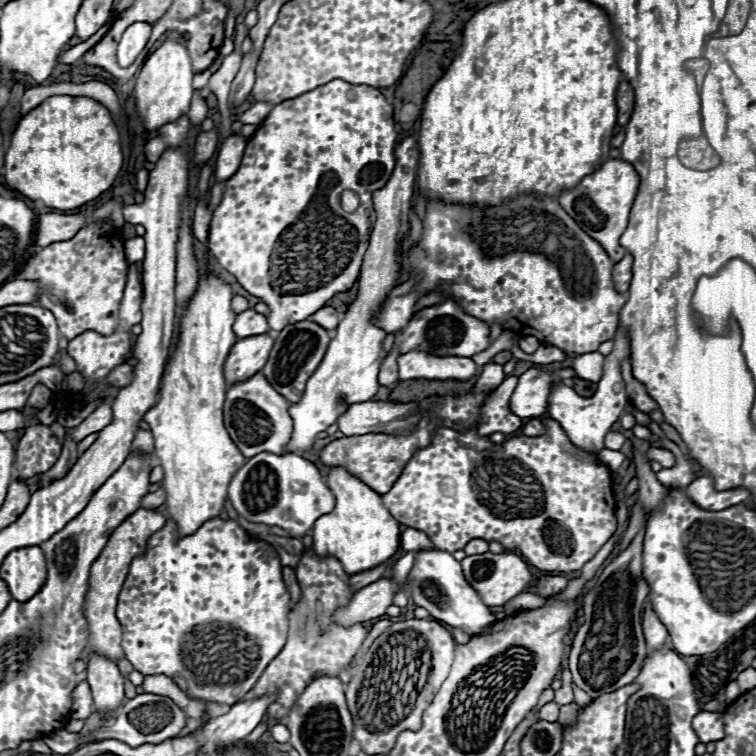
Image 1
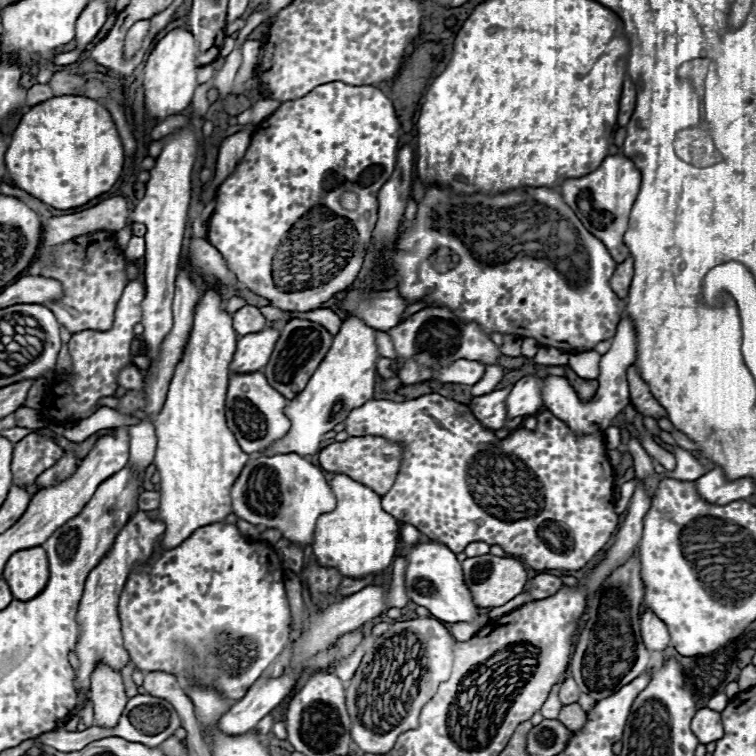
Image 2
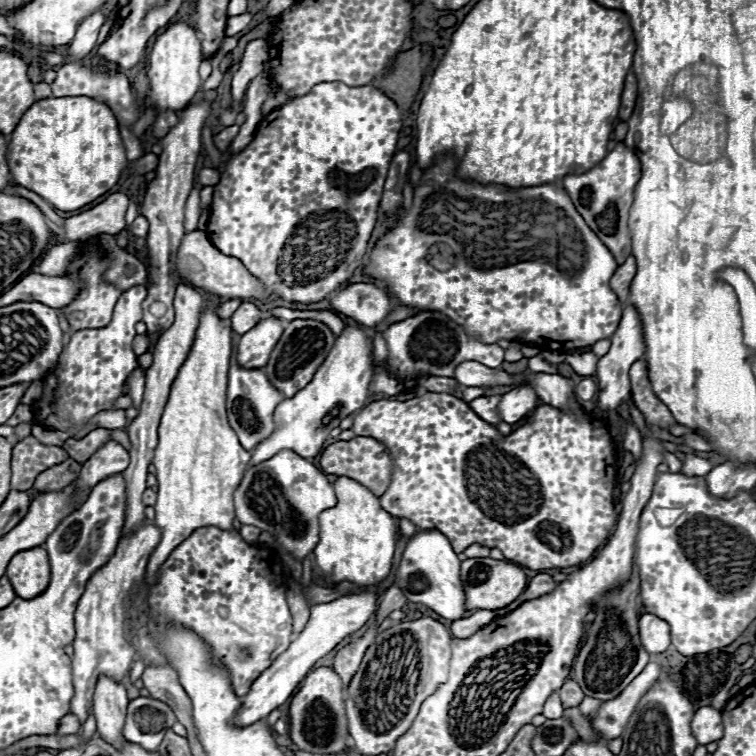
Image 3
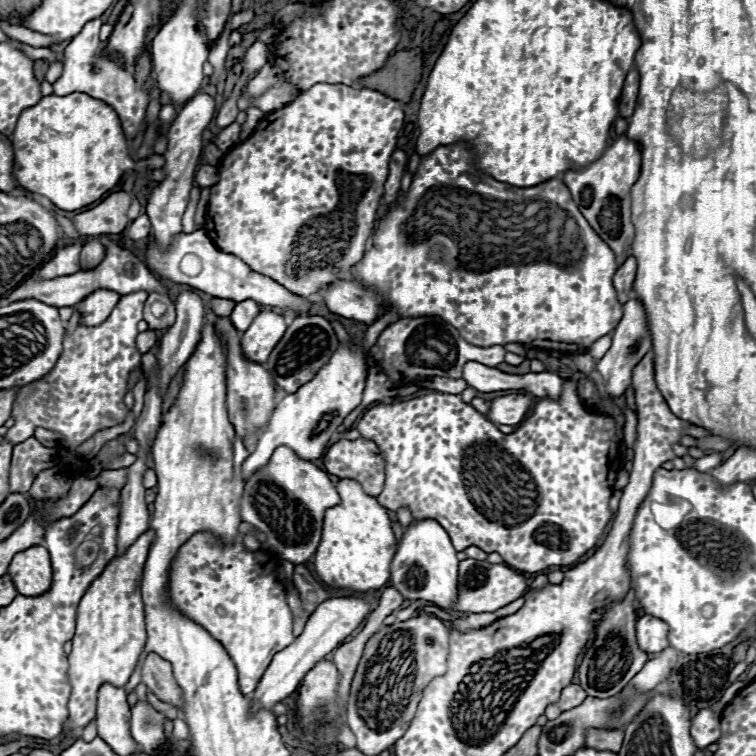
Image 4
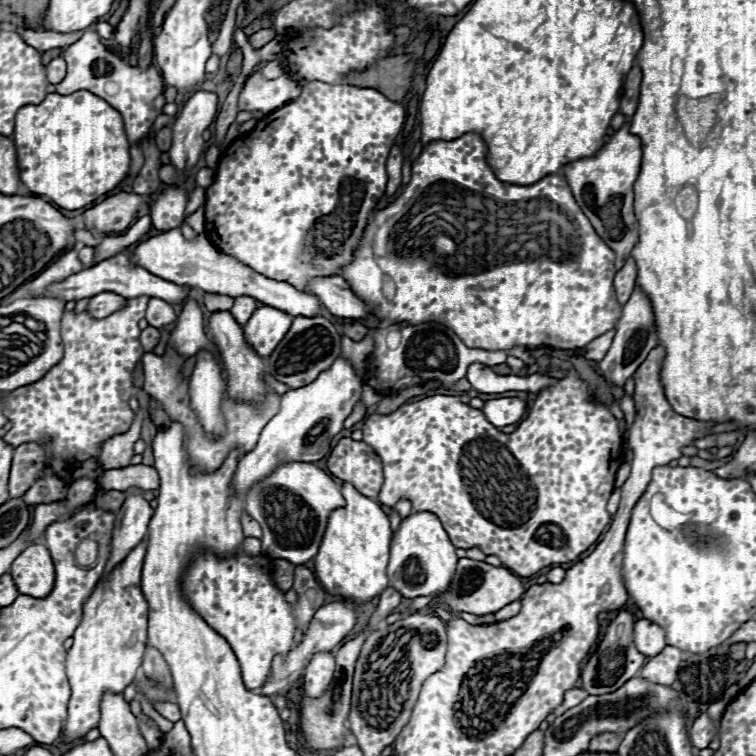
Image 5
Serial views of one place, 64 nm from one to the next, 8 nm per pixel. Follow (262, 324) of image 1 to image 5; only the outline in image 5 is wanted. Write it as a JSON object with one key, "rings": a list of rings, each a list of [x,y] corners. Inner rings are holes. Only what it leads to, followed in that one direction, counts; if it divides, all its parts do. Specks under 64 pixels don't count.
{"rings":[[[240,296],[240,298],[234,302],[230,314],[236,318],[236,322],[238,322],[240,326],[246,326],[246,322],[250,320],[250,316],[254,314],[254,310],[256,310],[258,306],[260,306],[260,304],[258,304],[256,300],[250,300],[248,296]]]}

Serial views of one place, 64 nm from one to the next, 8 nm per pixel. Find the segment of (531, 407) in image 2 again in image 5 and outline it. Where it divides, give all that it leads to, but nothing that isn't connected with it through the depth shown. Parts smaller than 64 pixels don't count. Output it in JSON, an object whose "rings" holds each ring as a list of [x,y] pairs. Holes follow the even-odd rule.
{"rings":[[[496,398],[496,400],[486,402],[482,412],[486,414],[486,418],[494,426],[502,428],[502,426],[508,426],[508,424],[520,422],[520,418],[526,412],[526,400],[520,400],[520,398]]]}

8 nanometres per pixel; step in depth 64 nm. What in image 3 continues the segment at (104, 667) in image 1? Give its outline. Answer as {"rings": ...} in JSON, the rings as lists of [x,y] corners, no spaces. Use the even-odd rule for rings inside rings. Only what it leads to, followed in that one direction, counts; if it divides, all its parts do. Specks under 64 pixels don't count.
{"rings":[[[98,676],[92,700],[92,714],[96,716],[100,736],[116,748],[120,748],[124,742],[122,726],[126,718],[126,706],[128,696],[124,684],[110,680],[108,676]]]}

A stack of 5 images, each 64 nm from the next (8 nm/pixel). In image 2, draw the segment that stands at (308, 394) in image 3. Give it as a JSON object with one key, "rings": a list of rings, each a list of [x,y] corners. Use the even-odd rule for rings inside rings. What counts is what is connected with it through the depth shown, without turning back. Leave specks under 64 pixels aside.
{"rings":[[[348,314],[340,326],[340,332],[334,336],[334,342],[324,356],[322,364],[312,374],[308,386],[284,408],[284,414],[290,418],[292,428],[290,432],[276,442],[270,450],[260,454],[290,454],[296,452],[300,456],[312,456],[318,452],[318,444],[326,432],[330,432],[336,424],[340,424],[352,408],[362,406],[374,396],[376,386],[376,362],[380,360],[378,346],[376,346],[376,332],[374,328],[362,324],[358,316]]]}

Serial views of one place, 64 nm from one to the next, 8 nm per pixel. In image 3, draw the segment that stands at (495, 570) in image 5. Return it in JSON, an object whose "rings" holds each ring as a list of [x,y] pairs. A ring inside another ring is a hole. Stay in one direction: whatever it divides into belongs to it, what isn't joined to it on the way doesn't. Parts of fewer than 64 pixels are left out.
{"rings":[[[468,558],[462,562],[462,584],[466,592],[466,608],[468,610],[498,610],[514,602],[528,584],[524,570],[510,560],[494,560],[494,558]]]}

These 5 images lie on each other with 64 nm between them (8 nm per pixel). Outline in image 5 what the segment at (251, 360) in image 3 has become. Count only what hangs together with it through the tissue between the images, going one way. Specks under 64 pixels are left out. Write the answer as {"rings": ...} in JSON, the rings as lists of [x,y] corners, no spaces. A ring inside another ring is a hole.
{"rings":[[[262,306],[252,314],[248,324],[244,326],[244,336],[250,348],[254,348],[260,358],[266,358],[290,330],[290,324],[292,318],[286,312]]]}

